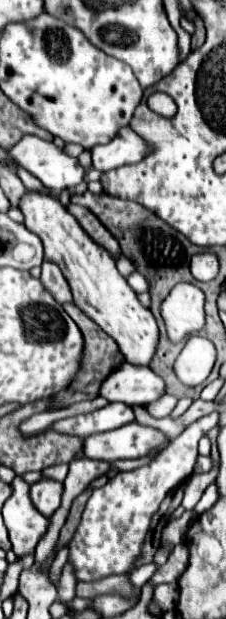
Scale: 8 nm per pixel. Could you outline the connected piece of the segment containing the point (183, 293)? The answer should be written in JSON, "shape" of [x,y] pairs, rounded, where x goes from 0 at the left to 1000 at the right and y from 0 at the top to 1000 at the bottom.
{"shape":[[[792,457],[765,464],[765,470],[712,493],[712,509],[739,522],[739,538],[765,554],[898,532],[907,525],[898,489],[907,477],[881,464],[845,457]]]}

